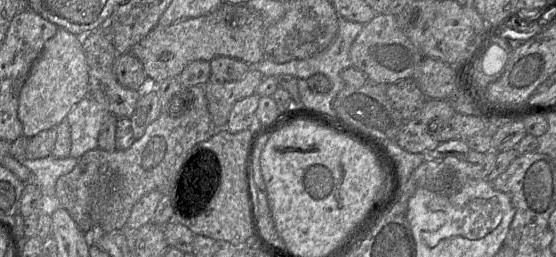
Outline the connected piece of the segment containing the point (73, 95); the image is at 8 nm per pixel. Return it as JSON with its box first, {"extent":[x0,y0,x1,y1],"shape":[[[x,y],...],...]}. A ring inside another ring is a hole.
{"extent":[18,28,88,138],"shape":[[[58,28],[56,34],[46,41],[20,92],[18,117],[23,125],[23,135],[31,138],[44,130],[56,128],[86,96],[88,67],[81,37]]]}

